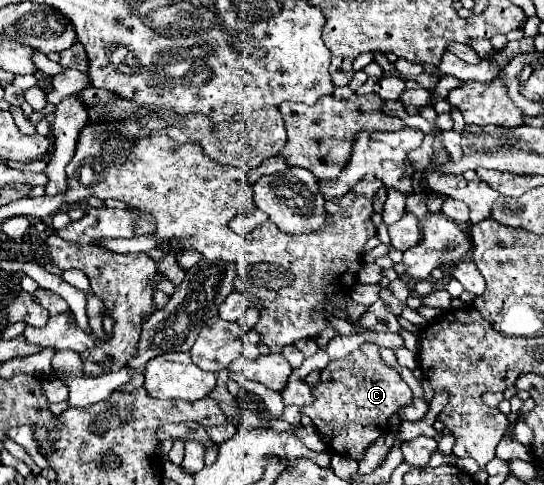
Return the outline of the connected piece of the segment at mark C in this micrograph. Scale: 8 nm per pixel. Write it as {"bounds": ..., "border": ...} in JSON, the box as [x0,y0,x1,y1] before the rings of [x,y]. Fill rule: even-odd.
{"bounds":[301,342,413,462],"border":[[[369,342],[341,360],[331,360],[323,370],[321,384],[317,384],[311,394],[315,398],[313,404],[303,406],[301,412],[311,418],[329,452],[345,454],[357,462],[361,462],[365,450],[373,446],[377,438],[391,432],[387,424],[389,418],[413,398],[411,388],[399,372],[381,360],[379,346]]]}

